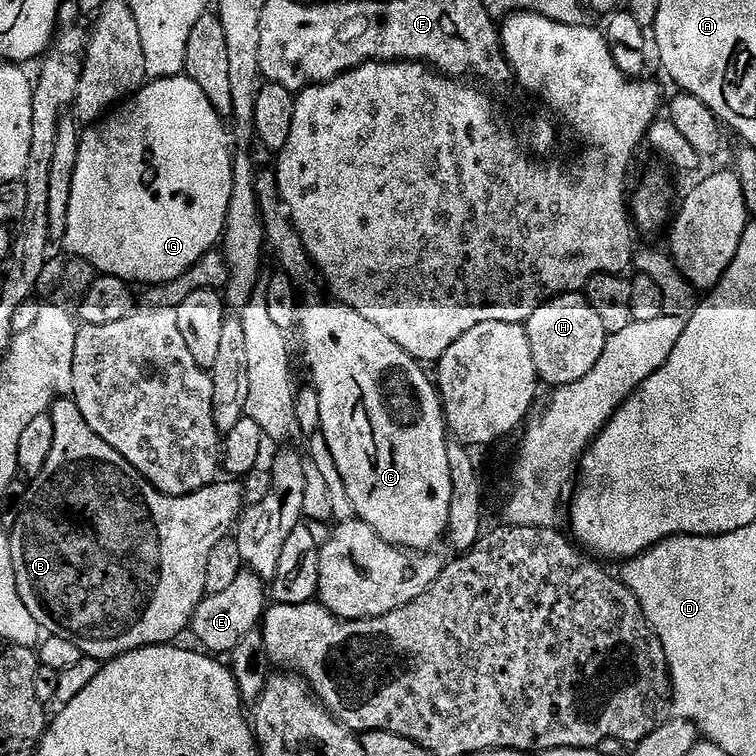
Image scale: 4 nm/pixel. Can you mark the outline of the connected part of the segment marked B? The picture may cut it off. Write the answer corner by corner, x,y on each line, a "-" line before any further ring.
71,398
57,400
50,409
50,415
54,422
54,446
50,446
50,458
46,458
42,473
35,476
33,485
29,487
26,507
10,532
18,594
26,610
34,614
41,629
51,630
76,641
85,657
101,662
107,662
139,648
152,648
155,644
171,645
175,641
172,640
175,636
182,635
184,630
186,632
192,623
197,606
206,597
206,564
214,546
233,531
234,525
242,515
242,509
245,507
243,483
232,478
224,478
224,481
221,479
219,482
207,484
205,488
199,488
198,491
185,496
167,496
164,492
159,492
146,477
141,476
134,466
130,466
130,462
126,462
126,458
118,454
118,450
102,442
102,438
98,438
98,434
94,434
94,430
86,426
86,418
82,418
82,410
78,410
75,400

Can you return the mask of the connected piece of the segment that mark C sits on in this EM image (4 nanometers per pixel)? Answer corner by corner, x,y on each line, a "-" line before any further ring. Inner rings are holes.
327,302
328,304
312,304
308,309
301,311
298,316
298,333
304,339
304,356
312,367
312,380
318,403
321,407
321,424
319,431
326,438
326,446
330,446
330,454
334,454
334,466
338,466
338,474
342,474
342,482
346,486
346,494
352,503
352,511
357,517
370,525
388,544
394,544
397,548
409,550
432,550
436,543
445,539
448,531
448,519
450,518
450,496
452,483
450,482
450,458
448,446
450,433
444,418
444,405
441,401
437,385
423,372
421,361
406,354
394,338
386,338
378,326
370,318
362,318
350,306

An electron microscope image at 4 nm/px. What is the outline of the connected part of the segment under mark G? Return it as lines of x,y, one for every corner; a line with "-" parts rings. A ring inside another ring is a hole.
181,74
162,78
145,83
139,92
135,93
127,102
121,103
115,110
109,111
106,118
101,119
95,126
83,129
80,145
78,146
78,166
74,170
74,182
70,190
70,210
66,230
62,237
62,243
69,248
73,257
80,257
86,262
92,263
97,273
106,276
116,276
119,280
127,280
151,286
153,284
165,284
190,270
207,252
213,251
221,243
226,226
226,214
230,206
230,194
232,193
232,161
233,149
228,149
230,144
230,132
224,129
225,121
210,106
210,98
202,94
198,82
194,82
188,75

